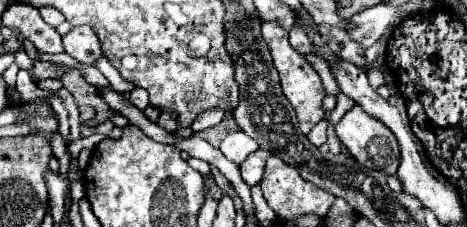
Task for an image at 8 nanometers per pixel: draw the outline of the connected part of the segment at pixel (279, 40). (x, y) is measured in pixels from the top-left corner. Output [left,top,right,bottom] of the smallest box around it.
[263,21,325,133]

